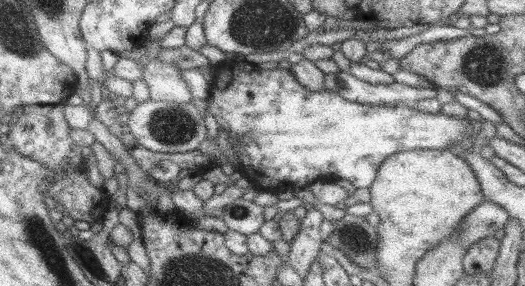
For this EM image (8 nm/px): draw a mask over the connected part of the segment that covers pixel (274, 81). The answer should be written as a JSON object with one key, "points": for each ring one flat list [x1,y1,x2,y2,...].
{"points":[[241,64,237,75,225,70,217,72,210,82,207,110,216,118,219,128,227,132,231,142,241,143,247,135,249,142,241,144,238,159,240,174,249,181,257,182,255,172,261,170,261,188,277,191,307,188,315,182,336,183,340,179,351,182,356,189,369,188,375,181,376,172,387,157,397,152,417,149,445,150,463,138,474,141,479,132,473,120,439,113,417,111,407,105,366,105,345,100,329,88,317,92,305,90,290,69,276,68,261,70,255,64]]}

